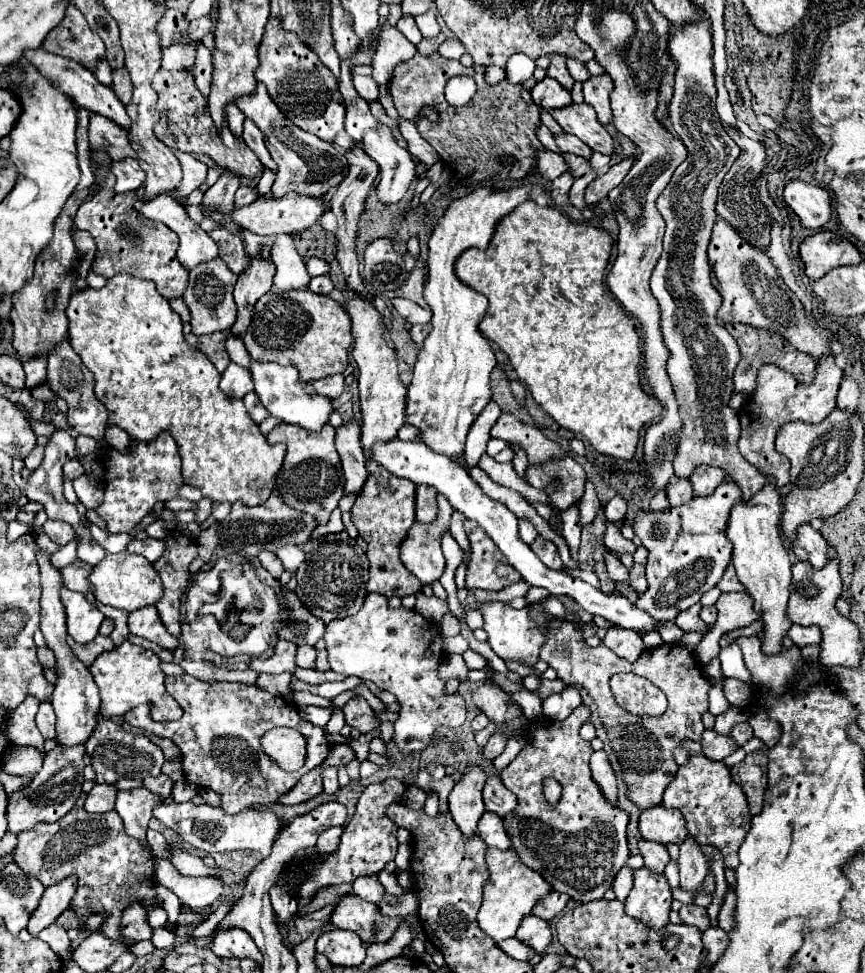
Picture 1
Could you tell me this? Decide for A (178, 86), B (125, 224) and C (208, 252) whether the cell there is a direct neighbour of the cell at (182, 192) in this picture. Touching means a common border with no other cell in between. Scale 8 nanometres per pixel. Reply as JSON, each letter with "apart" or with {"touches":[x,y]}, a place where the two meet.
{"A":{"touches":[184,152]},"B":"apart","C":{"touches":[176,200]}}

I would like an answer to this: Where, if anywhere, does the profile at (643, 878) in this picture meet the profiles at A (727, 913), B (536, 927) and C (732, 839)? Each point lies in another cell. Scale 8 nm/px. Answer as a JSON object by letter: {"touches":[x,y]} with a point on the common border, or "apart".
{"A":"apart","B":"apart","C":"apart"}

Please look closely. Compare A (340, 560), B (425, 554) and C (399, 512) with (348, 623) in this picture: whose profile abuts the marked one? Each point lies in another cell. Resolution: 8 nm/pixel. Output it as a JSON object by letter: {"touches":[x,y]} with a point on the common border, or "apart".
{"A":{"touches":[358,610]},"B":"apart","C":{"touches":[379,593]}}

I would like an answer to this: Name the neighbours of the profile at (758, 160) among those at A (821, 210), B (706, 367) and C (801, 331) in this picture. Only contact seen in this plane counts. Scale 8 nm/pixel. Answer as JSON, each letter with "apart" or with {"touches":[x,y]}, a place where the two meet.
{"A":"apart","B":{"touches":[729,167]},"C":{"touches":[739,233]}}

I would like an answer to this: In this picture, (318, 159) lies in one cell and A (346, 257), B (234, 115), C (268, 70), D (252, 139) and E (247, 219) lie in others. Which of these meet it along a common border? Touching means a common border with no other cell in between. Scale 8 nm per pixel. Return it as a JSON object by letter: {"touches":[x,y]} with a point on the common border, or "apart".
{"A":{"touches":[348,169]},"B":{"touches":[241,110]},"C":{"touches":[287,116]},"D":{"touches":[264,142]},"E":{"touches":[294,192]}}

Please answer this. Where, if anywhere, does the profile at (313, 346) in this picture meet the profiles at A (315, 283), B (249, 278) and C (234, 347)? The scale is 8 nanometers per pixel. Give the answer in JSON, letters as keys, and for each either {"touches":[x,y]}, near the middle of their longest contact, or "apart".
{"A":{"touches":[316,292]},"B":{"touches":[254,310]},"C":{"touches":[245,348]}}

